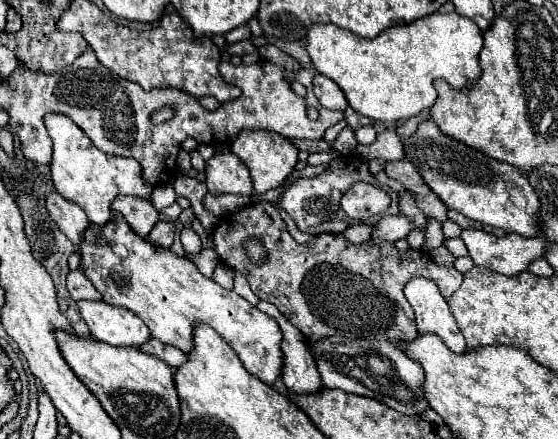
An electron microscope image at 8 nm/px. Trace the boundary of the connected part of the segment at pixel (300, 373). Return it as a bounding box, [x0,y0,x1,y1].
[257,300,323,396]

